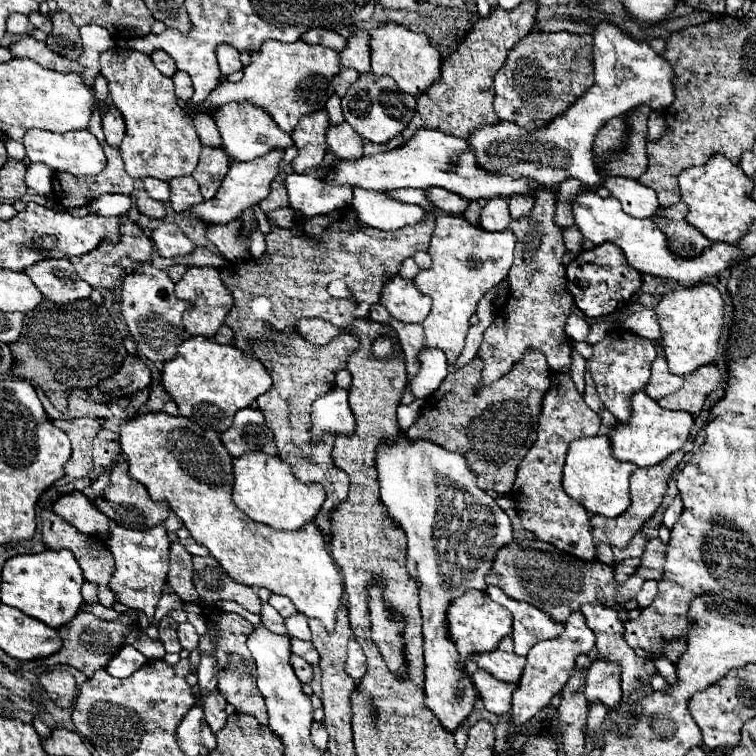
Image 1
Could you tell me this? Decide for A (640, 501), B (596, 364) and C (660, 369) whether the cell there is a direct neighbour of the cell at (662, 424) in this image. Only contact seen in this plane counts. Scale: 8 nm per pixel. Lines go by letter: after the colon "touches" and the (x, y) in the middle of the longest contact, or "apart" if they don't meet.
A: touches (661, 462)
B: touches (631, 407)
C: touches (650, 395)

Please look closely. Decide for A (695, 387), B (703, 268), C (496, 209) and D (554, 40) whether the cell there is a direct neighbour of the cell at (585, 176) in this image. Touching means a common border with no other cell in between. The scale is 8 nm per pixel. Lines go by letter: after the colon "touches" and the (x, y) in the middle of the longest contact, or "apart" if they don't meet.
A: apart
B: touches (626, 211)
C: apart
D: touches (566, 109)

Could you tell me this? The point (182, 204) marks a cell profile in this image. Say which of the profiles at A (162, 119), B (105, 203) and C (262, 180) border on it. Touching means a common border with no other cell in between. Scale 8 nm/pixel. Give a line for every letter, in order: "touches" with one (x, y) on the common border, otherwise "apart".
A: touches (179, 176)
B: apart
C: touches (196, 204)

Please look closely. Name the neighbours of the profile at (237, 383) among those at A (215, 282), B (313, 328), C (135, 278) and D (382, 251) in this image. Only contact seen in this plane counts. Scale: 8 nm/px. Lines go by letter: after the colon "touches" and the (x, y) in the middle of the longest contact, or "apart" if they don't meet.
A: touches (202, 336)
B: apart
C: touches (175, 352)
D: touches (261, 363)

